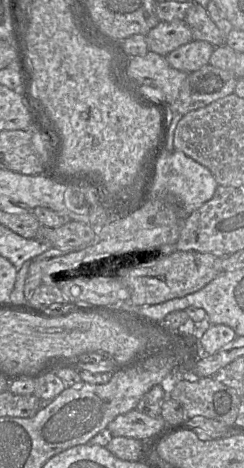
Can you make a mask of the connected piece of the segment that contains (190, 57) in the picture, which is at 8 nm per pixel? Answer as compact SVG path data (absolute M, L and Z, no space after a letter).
M192 40L173 50L165 58L174 69L192 73L209 64L214 48L209 42Z

